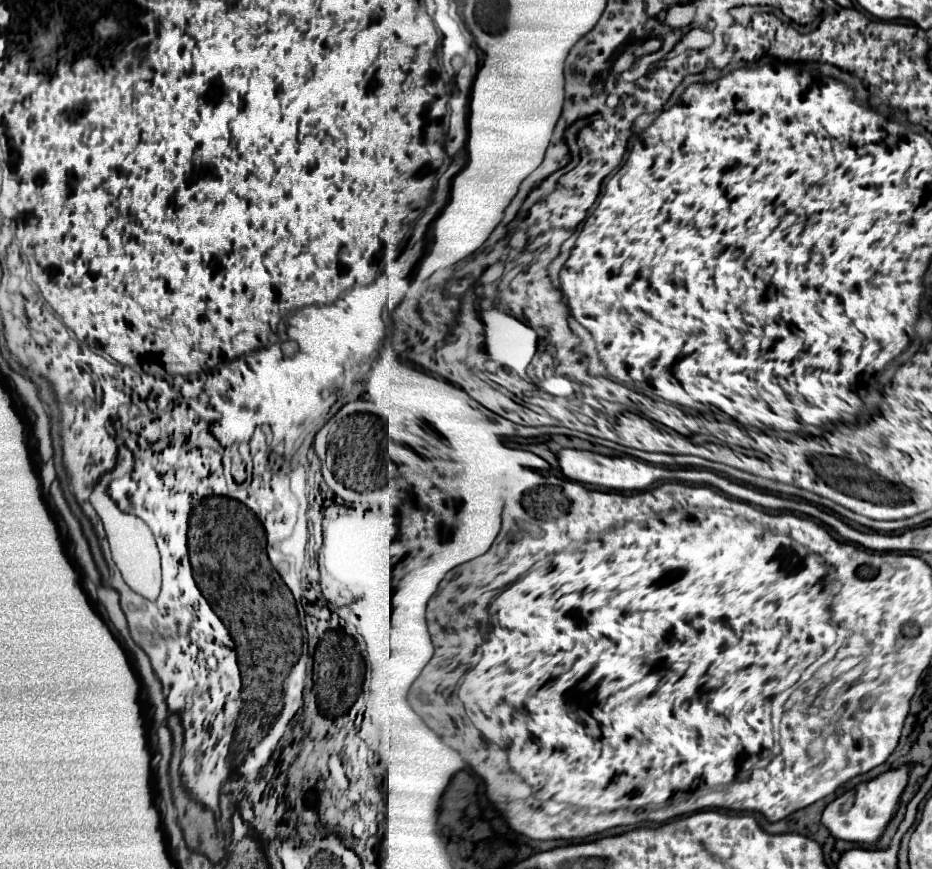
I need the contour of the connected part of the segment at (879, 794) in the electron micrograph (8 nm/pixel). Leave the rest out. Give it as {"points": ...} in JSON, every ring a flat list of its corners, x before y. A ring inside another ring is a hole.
{"points":[[898,768,882,774,880,778,858,784,856,788,845,791,842,796,832,800,824,808,822,824,828,828,828,832,834,838,848,842,866,842,866,844,876,842,898,808,898,800,906,786,906,780,908,780,908,768]]}

